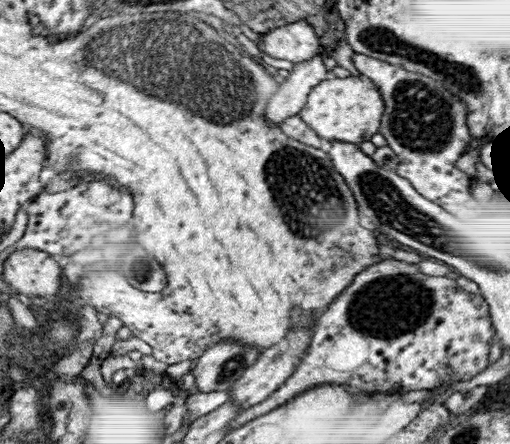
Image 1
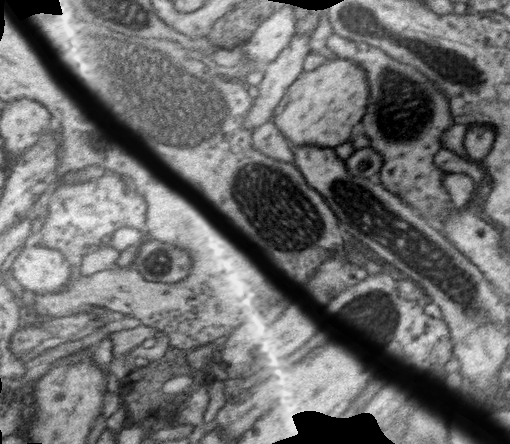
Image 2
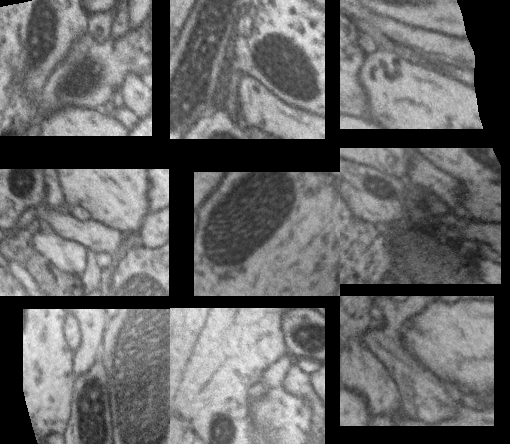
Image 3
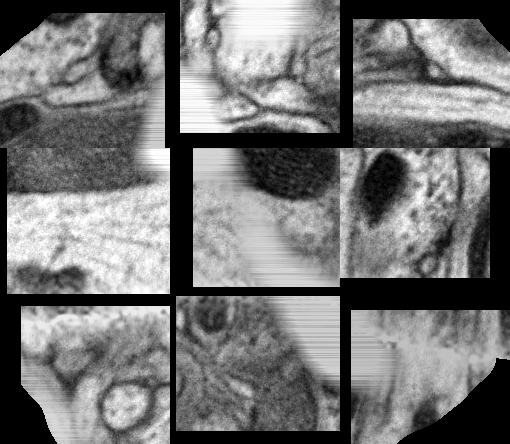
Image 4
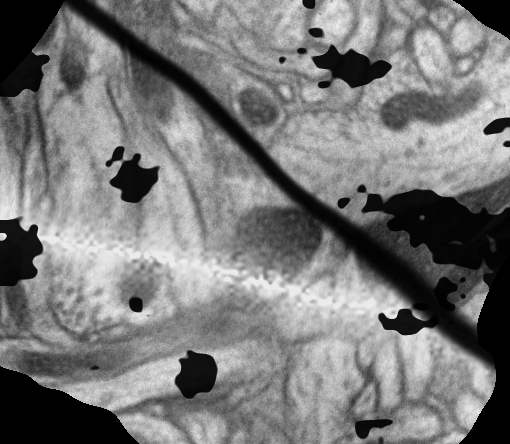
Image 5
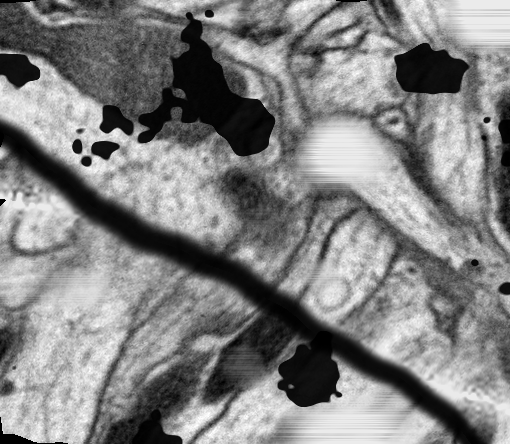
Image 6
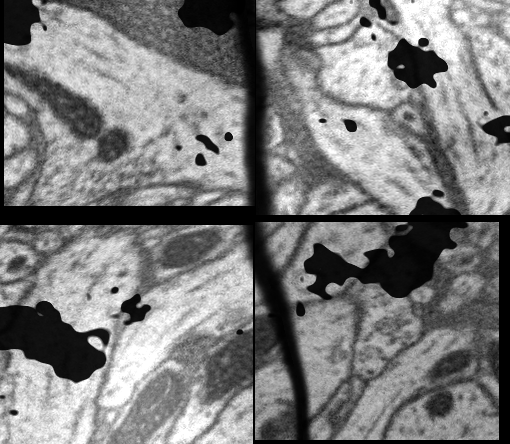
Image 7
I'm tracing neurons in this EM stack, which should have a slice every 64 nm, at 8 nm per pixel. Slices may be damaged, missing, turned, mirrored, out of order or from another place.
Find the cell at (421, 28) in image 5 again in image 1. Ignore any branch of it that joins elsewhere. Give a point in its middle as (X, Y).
(1, 132)

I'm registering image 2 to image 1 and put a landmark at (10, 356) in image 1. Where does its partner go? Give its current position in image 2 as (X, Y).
(10, 353)

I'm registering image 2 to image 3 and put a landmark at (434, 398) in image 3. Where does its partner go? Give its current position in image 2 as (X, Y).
(27, 349)

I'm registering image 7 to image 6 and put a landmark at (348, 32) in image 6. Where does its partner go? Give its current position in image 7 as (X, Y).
(344, 27)

